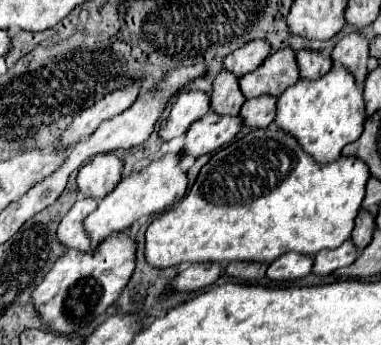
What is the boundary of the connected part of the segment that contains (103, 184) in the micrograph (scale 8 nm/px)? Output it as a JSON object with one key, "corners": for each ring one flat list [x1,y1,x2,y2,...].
{"corners":[[100,154,78,170,76,184,80,198,102,200,120,182,122,160,116,154]]}

